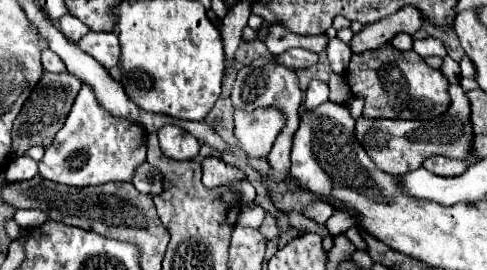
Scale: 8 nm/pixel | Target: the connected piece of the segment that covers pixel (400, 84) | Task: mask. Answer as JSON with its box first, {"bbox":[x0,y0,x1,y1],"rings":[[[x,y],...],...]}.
{"bbox":[347,44,449,120],"rings":[[[391,44],[379,50],[367,50],[361,56],[353,56],[347,68],[347,80],[355,96],[365,98],[365,118],[405,118],[405,120],[431,120],[441,116],[449,104],[449,82],[415,52],[399,52]]]}

